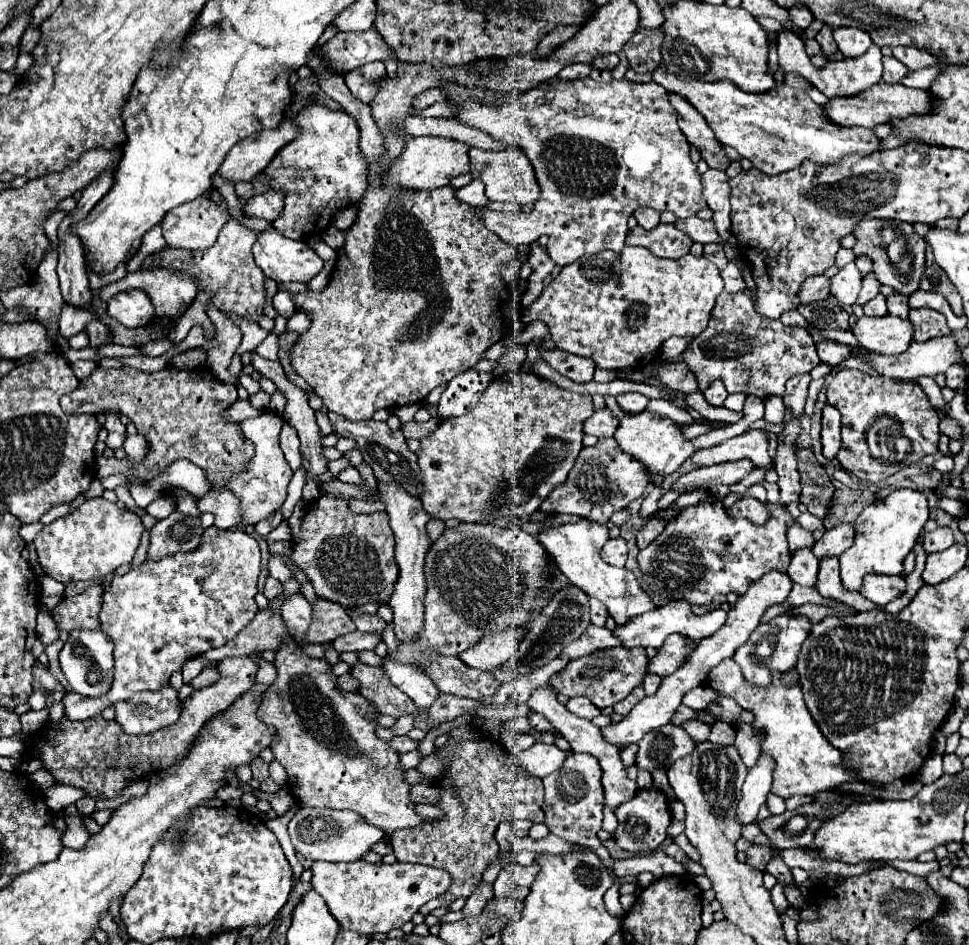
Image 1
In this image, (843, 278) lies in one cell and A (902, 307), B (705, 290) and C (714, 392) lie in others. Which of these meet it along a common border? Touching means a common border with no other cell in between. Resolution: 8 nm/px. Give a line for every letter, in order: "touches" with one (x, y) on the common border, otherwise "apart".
A: apart
B: apart
C: apart

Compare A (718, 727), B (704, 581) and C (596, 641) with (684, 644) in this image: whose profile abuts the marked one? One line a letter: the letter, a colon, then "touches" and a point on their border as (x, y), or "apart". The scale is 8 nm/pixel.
A: apart
B: apart
C: apart

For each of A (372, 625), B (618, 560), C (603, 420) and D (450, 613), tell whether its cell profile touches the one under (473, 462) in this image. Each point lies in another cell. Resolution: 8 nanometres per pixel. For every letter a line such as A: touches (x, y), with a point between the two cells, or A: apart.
A: apart
B: apart
C: touches (584, 421)
D: touches (475, 522)

